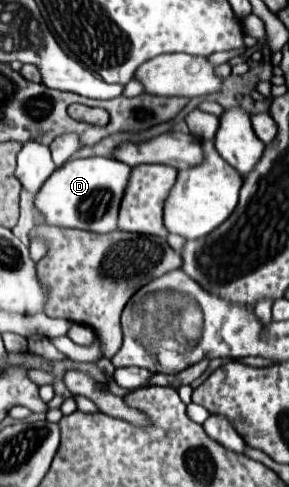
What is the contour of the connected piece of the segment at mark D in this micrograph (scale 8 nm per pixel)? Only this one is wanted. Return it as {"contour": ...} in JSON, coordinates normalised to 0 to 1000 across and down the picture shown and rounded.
{"contour":[[[318,320],[235,329],[221,341],[187,349],[187,357],[173,357],[173,366],[145,378],[145,390],[131,390],[118,419],[159,460],[367,480],[401,472],[408,427],[429,402],[443,361],[450,341],[394,324]]]}

